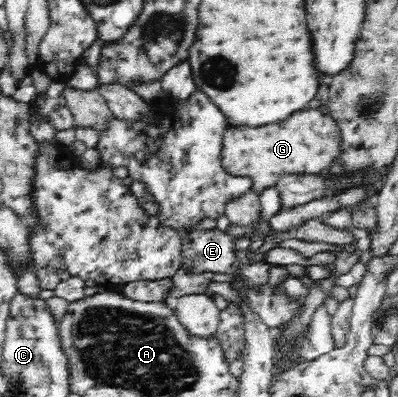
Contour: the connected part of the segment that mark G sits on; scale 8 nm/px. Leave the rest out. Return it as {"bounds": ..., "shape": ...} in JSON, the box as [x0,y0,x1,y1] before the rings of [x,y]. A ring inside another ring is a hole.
{"bounds":[220,110,341,194],"shape":[[[318,110],[296,112],[284,122],[265,126],[230,126],[223,136],[223,148],[220,154],[221,164],[228,174],[240,175],[252,179],[253,189],[261,194],[265,189],[276,186],[284,174],[322,174],[339,158],[341,154],[340,132],[336,122],[324,116]]]}

